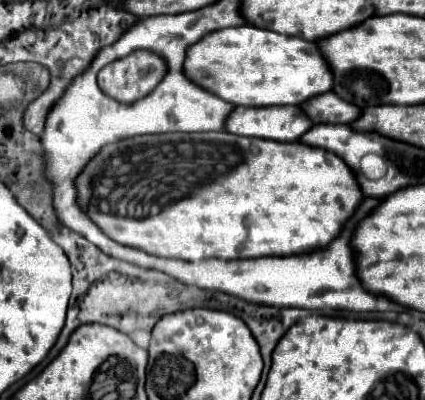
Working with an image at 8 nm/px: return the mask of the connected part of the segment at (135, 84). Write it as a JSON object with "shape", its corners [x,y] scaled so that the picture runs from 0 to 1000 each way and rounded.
{"shape":[[[334,123],[249,163],[231,188],[231,213],[259,243],[287,258],[315,258],[386,198],[391,173],[386,148]]]}

